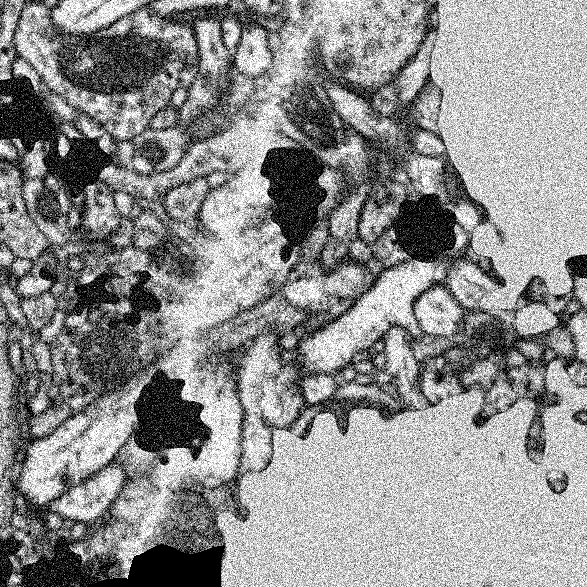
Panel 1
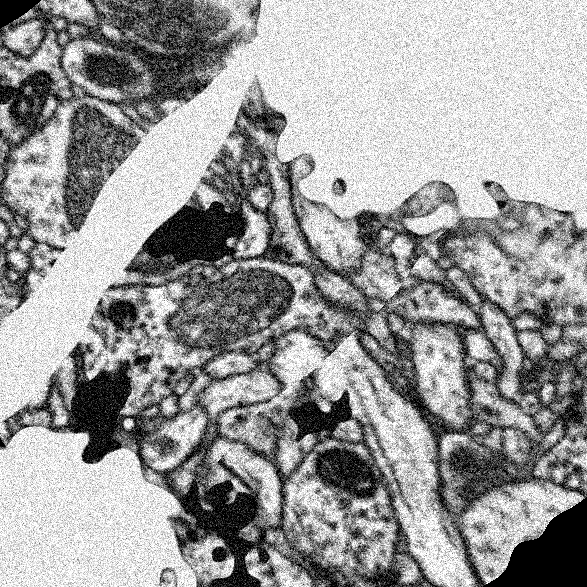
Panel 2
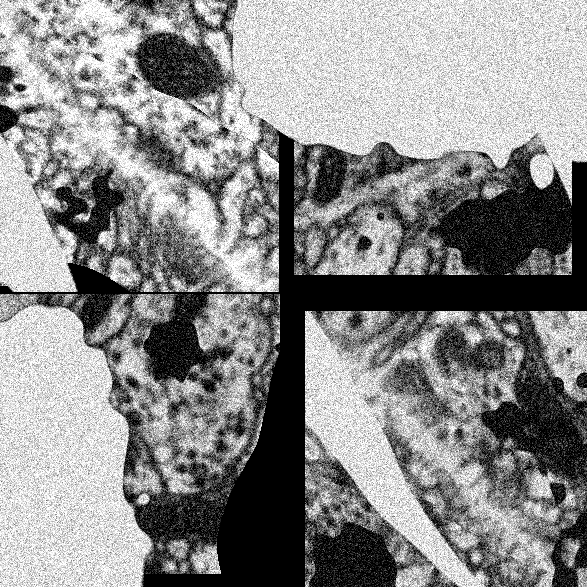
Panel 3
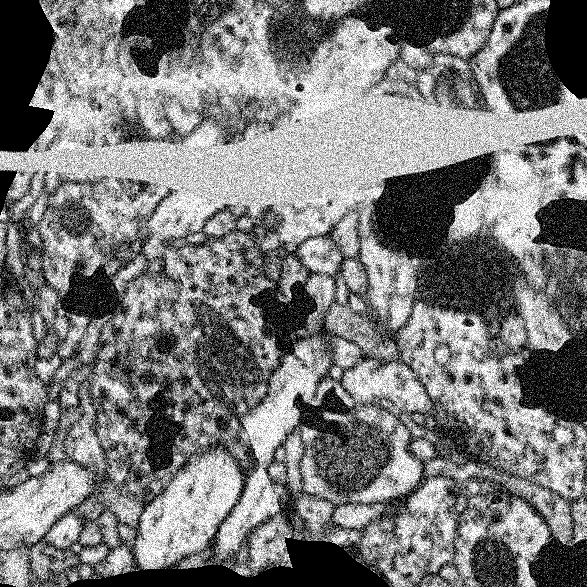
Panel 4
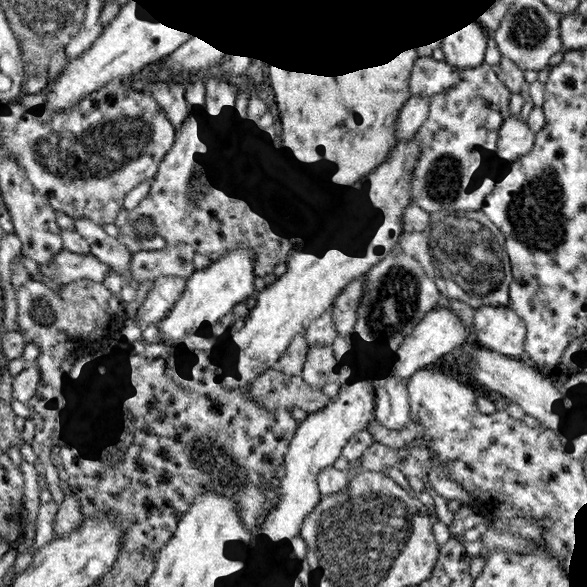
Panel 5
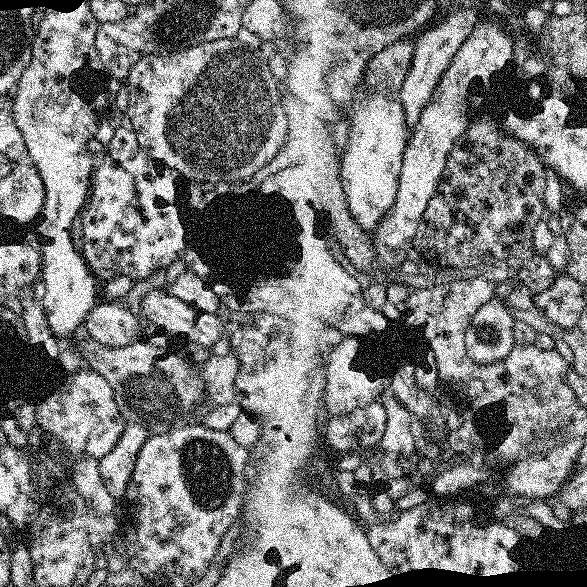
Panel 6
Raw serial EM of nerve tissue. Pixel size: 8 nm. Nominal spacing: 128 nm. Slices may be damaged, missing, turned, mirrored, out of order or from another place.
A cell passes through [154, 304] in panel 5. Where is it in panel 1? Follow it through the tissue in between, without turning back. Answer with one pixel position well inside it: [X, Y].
[184, 203]

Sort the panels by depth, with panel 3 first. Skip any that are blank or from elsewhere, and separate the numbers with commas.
3, 4, 5, 1, 6, 2

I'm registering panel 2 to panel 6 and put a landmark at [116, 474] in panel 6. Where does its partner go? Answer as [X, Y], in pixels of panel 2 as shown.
[277, 532]

